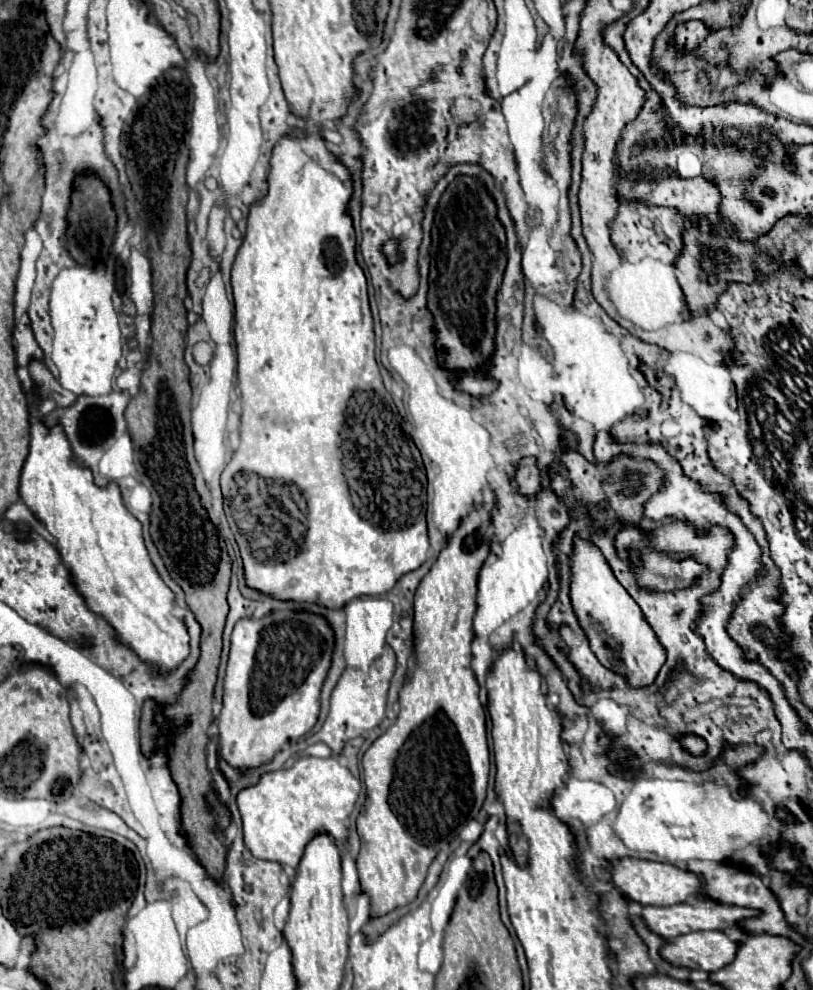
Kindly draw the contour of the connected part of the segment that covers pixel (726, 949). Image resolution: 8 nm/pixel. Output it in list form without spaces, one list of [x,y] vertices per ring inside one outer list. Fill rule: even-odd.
[[[709,930],[709,932],[689,932],[689,934],[681,934],[669,942],[665,942],[659,950],[661,958],[667,960],[671,966],[679,968],[689,968],[689,970],[697,970],[697,966],[705,972],[715,972],[721,970],[723,966],[727,966],[737,952],[737,942],[731,942],[725,934],[717,932],[717,930]]]

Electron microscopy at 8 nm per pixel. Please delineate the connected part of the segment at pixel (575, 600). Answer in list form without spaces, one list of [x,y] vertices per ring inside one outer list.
[[[577,534],[573,536],[573,552],[569,556],[569,564],[571,564],[571,584],[569,584],[571,606],[597,660],[607,670],[623,676],[629,688],[651,686],[661,666],[665,664],[667,654],[657,634],[653,634],[653,628],[645,622],[645,616],[637,606],[637,602],[615,578],[605,556],[591,540],[585,540]]]

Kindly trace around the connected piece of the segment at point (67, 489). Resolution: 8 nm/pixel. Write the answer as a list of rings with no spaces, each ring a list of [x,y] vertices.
[[[37,406],[31,408],[31,444],[29,456],[25,458],[21,476],[19,476],[19,498],[27,504],[27,508],[45,524],[49,534],[57,540],[57,548],[61,558],[71,568],[73,582],[77,582],[77,590],[81,590],[87,606],[101,614],[115,630],[121,642],[131,646],[141,660],[155,664],[161,672],[169,672],[177,668],[177,664],[189,654],[189,636],[183,620],[171,614],[173,610],[173,592],[163,584],[155,566],[149,560],[149,554],[143,544],[141,524],[139,520],[127,512],[121,502],[121,494],[117,484],[109,484],[107,488],[99,488],[93,484],[93,476],[87,468],[77,466],[71,454],[71,446],[63,434],[61,426],[47,428],[41,422],[41,414]]]

